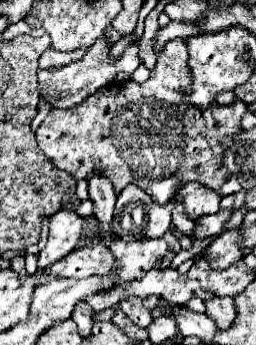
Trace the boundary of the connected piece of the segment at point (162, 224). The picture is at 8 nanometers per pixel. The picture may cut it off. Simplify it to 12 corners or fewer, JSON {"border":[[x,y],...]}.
{"border":[[139,187],[115,203],[123,241],[155,239],[171,227],[173,203],[157,205]]}

